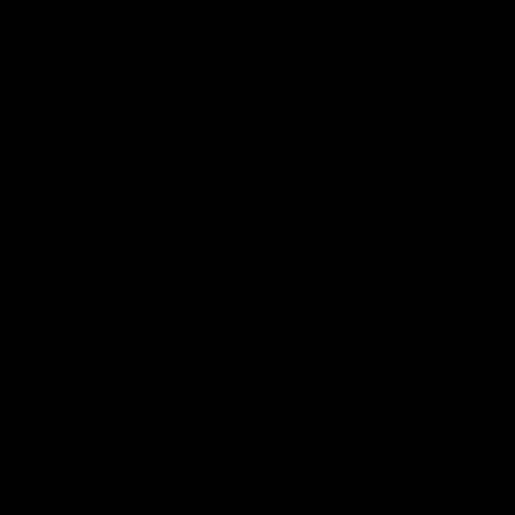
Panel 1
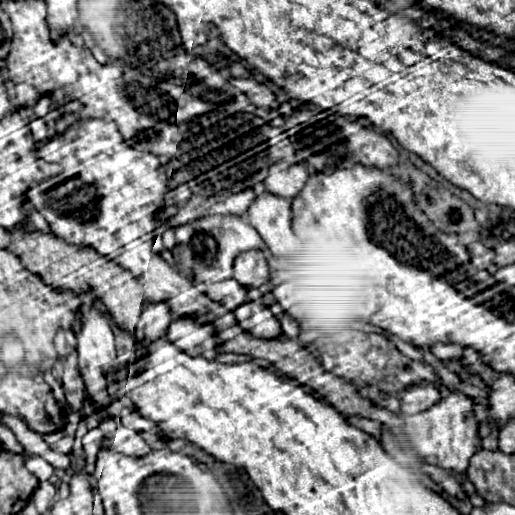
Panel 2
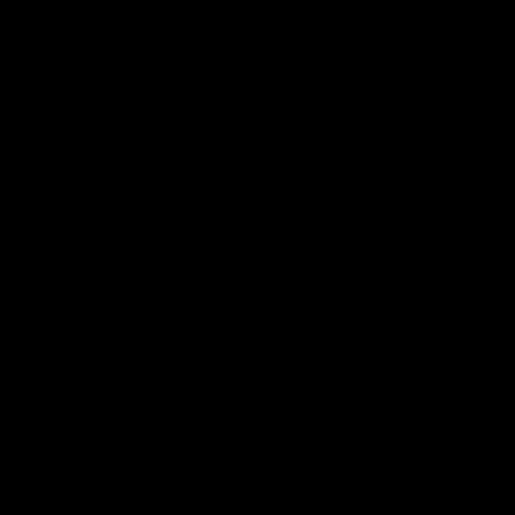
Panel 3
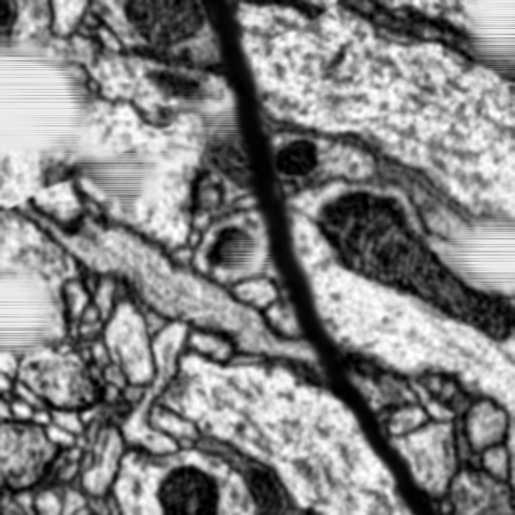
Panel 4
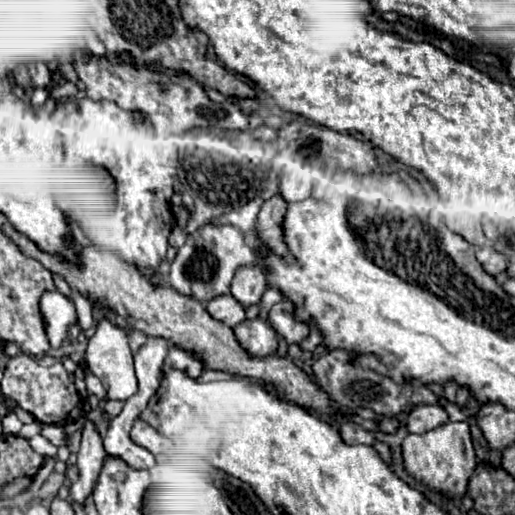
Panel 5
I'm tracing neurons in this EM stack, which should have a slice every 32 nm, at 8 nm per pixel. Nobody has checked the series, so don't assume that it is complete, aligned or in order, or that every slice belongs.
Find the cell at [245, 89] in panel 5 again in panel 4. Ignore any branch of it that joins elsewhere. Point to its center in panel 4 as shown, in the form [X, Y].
[156, 7]

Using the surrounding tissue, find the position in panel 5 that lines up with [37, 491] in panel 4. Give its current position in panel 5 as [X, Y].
[25, 502]

